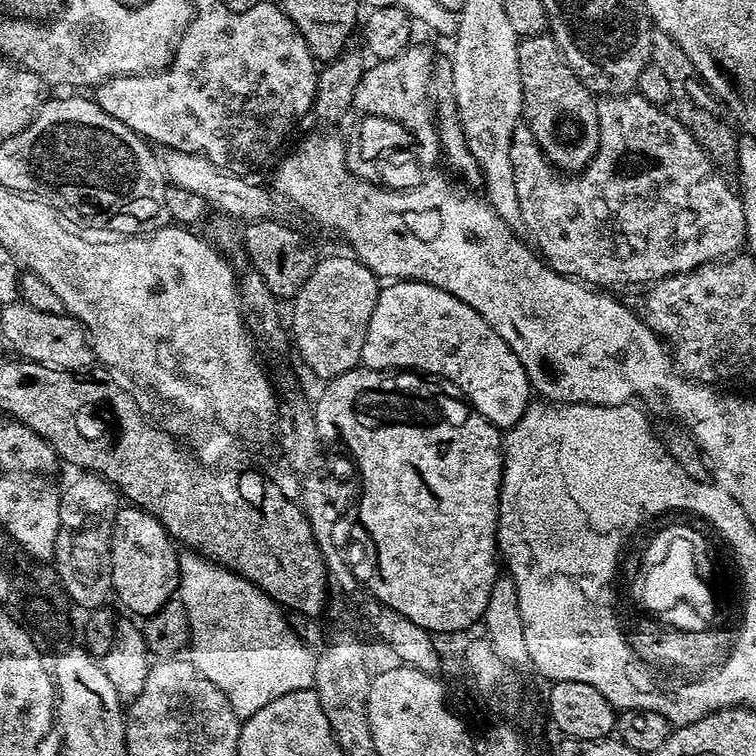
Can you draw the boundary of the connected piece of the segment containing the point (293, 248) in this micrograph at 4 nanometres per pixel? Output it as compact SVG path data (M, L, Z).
M267 218L245 223L244 236L242 235L244 253L248 255L248 261L252 263L254 270L262 274L262 282L270 286L277 298L295 298L298 290L302 290L306 278L310 278L310 274L316 269L318 256L312 253L312 248L304 241L302 233L279 224L277 220Z

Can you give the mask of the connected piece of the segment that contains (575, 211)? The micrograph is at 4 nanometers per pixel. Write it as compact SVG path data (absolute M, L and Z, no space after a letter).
M629 94L626 96L609 96L601 99L596 105L598 110L598 122L600 123L600 148L594 154L594 158L584 167L579 174L564 175L553 168L542 154L534 134L528 125L520 122L510 138L510 163L513 166L514 187L517 190L518 203L522 210L522 222L524 232L532 235L536 242L535 247L546 261L547 267L553 273L575 278L588 286L595 286L600 290L612 290L608 288L624 288L627 284L651 285L657 280L665 280L668 276L677 276L683 272L693 272L695 268L701 268L704 264L710 264L729 256L737 255L745 247L748 235L746 234L746 214L744 213L743 199L735 187L728 185L728 180L723 171L702 150L702 146L682 126L682 122L667 107L650 102L645 96Z

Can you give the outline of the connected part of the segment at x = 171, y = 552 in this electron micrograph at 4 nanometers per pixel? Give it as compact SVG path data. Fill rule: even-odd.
M135 506L121 507L112 527L110 571L115 599L120 599L140 618L150 617L168 600L173 599L177 591L180 582L177 545L160 525L158 518Z

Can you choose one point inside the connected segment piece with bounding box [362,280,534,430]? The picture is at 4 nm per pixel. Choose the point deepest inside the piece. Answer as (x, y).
(416, 326)

